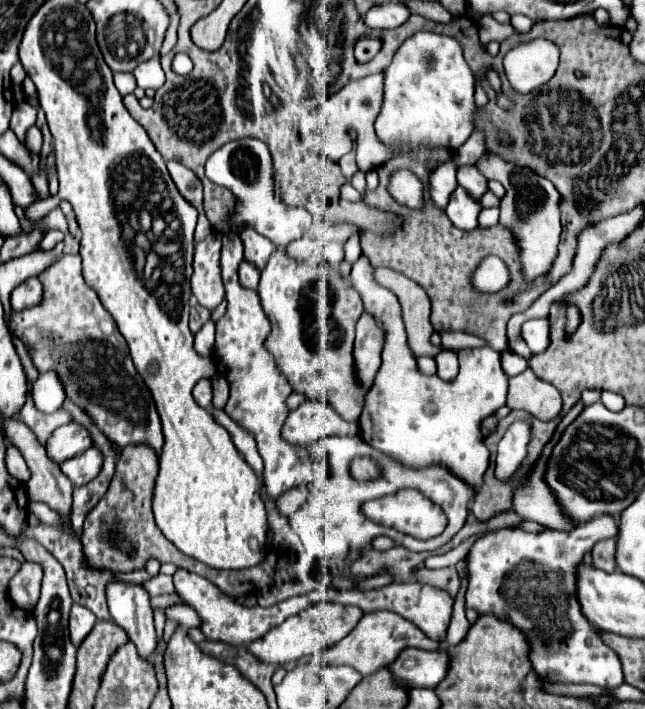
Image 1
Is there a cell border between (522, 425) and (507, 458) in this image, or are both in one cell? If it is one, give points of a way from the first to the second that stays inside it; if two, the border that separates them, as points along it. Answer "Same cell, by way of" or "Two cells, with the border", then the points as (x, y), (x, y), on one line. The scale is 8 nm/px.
Same cell, by way of (510, 458)

